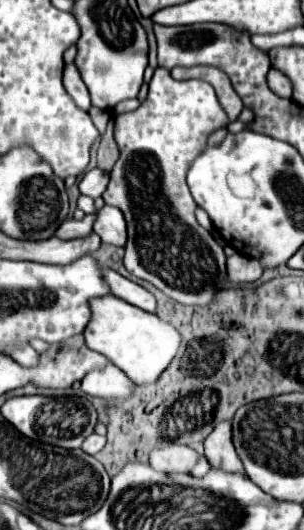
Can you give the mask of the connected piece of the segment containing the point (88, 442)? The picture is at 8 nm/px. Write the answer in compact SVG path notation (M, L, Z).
M97 433L89 435L89 437L83 441L83 445L81 445L81 449L83 449L85 453L89 453L89 455L99 453L103 447L105 447L105 437L101 437L101 435L97 435Z

